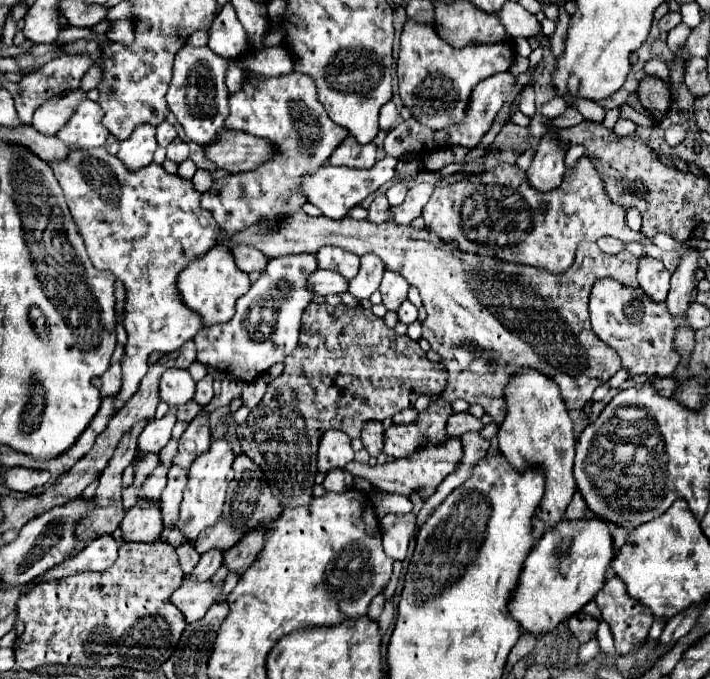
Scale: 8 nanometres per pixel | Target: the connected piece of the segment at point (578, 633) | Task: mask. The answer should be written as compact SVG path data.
M577 613L573 617L569 617L569 629L573 631L573 635L581 641L581 643L587 643L589 639L595 637L597 633L597 627L599 627L599 621L591 615L583 615L583 613Z

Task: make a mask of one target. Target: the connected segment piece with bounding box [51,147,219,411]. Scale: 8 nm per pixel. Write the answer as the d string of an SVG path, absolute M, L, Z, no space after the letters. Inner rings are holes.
M101 147L101 149L69 149L69 157L67 157L67 161L53 161L51 163L51 167L53 167L53 173L55 173L55 177L57 177L57 181L59 181L59 185L61 185L61 189L63 189L63 193L65 193L65 199L67 199L67 205L69 205L69 209L71 209L71 215L73 215L73 219L75 219L75 223L77 223L77 227L79 227L79 233L83 235L83 239L85 239L85 245L87 245L87 253L89 253L89 257L91 257L91 261L93 261L93 265L97 267L97 269L105 269L105 271L111 271L123 285L125 285L125 291L127 291L127 299L125 299L125 319L123 319L123 327L125 327L125 331L127 331L127 343L125 343L125 361L123 361L123 387L121 387L121 391L119 391L119 395L117 395L117 401L115 401L115 409L119 411L123 405L125 405L125 401L129 401L129 397L137 391L137 385L139 385L139 381L145 377L145 369L147 369L147 361L149 361L149 355L153 353L153 351L159 351L159 353L171 353L171 351L175 351L175 349L179 349L185 341L189 341L201 327L203 327L203 321L201 321L201 315L197 315L193 309L189 309L183 301L181 301L181 297L179 297L179 293L177 293L177 275L179 275L179 271L191 261L191 259L195 259L197 255L203 255L209 247L213 247L213 245L217 245L219 243L219 225L213 221L213 215L207 211L207 209L203 209L201 207L201 197L203 197L203 193L199 193L195 187L193 187L193 183L189 181L189 179L183 179L183 177L179 177L179 175L171 175L171 173L167 173L161 165L157 165L157 163L151 163L151 165L147 165L145 169L137 169L137 171L129 171L123 163L121 163L121 159L119 157L115 157L115 155L109 155L107 151L105 151L105 147Z

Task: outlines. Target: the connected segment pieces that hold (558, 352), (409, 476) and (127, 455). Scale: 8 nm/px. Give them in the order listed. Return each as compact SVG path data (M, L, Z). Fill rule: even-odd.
M303 211L285 215L279 221L251 225L235 233L231 245L253 245L269 259L289 253L317 253L323 245L335 245L355 255L375 253L385 263L385 269L401 273L421 293L427 309L423 337L443 357L439 363L449 375L441 399L447 403L455 399L479 403L495 423L505 419L501 401L505 381L521 367L533 367L555 377L567 409L583 409L593 391L621 369L619 355L591 329L587 297L593 283L603 277L637 287L637 257L629 251L607 255L597 243L583 241L573 267L567 273L553 275L495 257L461 253L425 229L417 231L393 223L377 225L349 217L333 221L309 217Z
M447 437L441 443L421 445L411 457L405 457L405 459L395 459L395 461L385 463L385 465L365 465L365 463L351 461L351 465L347 465L345 469L353 477L367 479L371 485L375 485L381 491L387 491L393 495L405 495L405 497L411 497L413 493L417 493L417 495L421 495L421 499L427 499L437 489L437 485L449 473L455 471L455 465L461 461L461 457L463 457L461 441L457 437Z
M139 427L131 429L119 443L119 447L115 449L115 455L111 457L109 465L105 467L103 475L99 477L99 487L95 491L95 501L97 501L97 509L93 513L89 513L89 517L85 517L81 521L81 525L77 527L77 535L83 537L83 541L91 541L93 537L99 537L101 533L113 533L115 529L119 529L123 517L125 517L125 509L123 509L123 501L121 501L121 473L123 469L133 461L135 457L135 449L137 449L137 435L139 435Z

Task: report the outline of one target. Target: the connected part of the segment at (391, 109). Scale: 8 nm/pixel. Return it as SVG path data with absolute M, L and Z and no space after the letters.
M393 101L385 103L385 105L381 107L381 113L379 113L379 127L381 127L383 131L387 131L387 129L391 129L397 121L399 121L399 111L397 111L397 107L393 105Z

